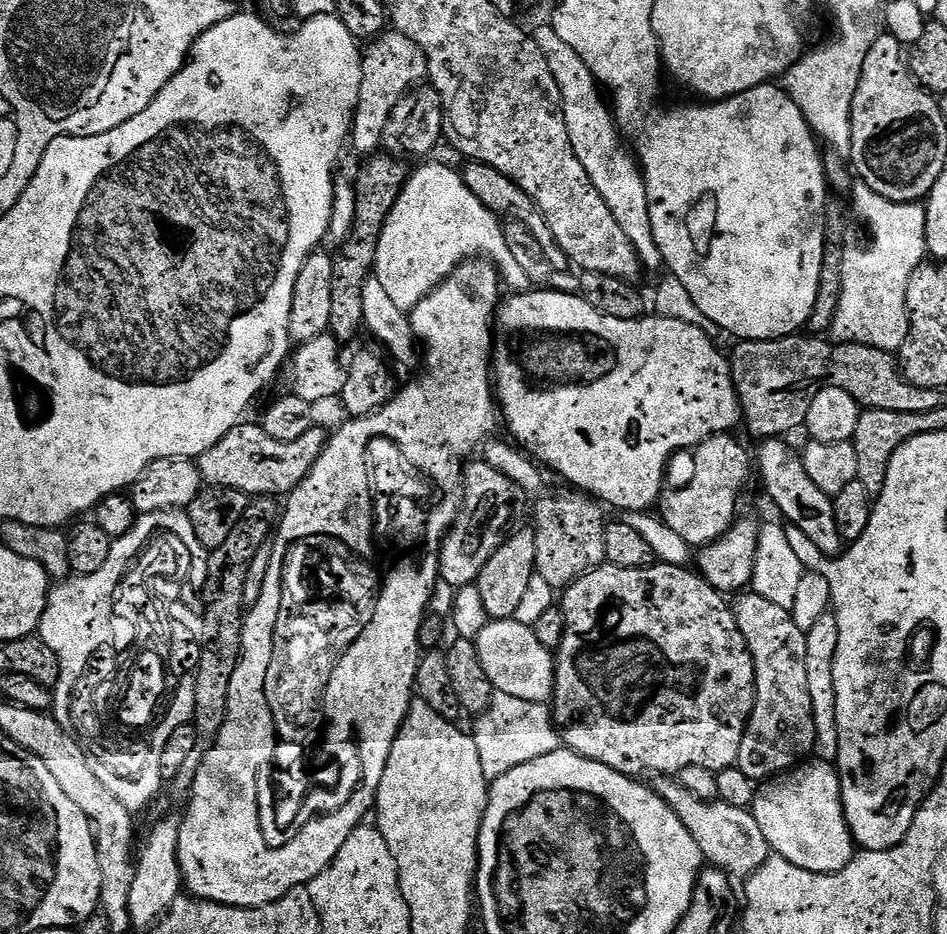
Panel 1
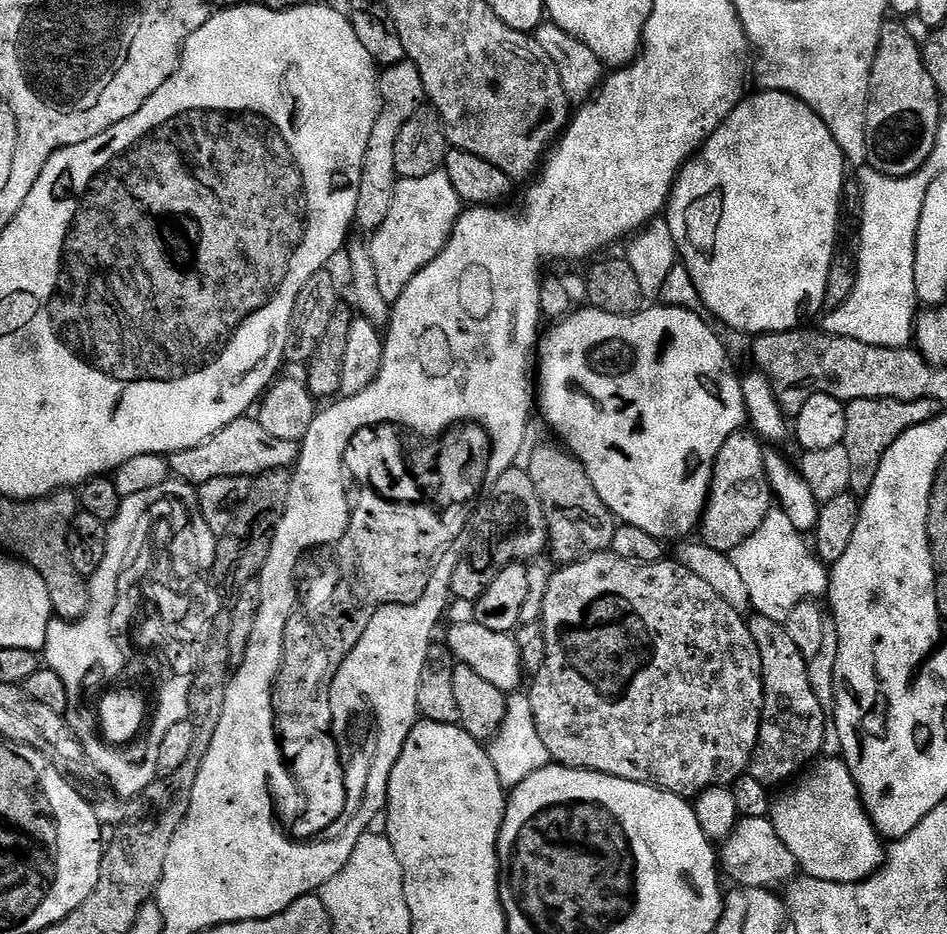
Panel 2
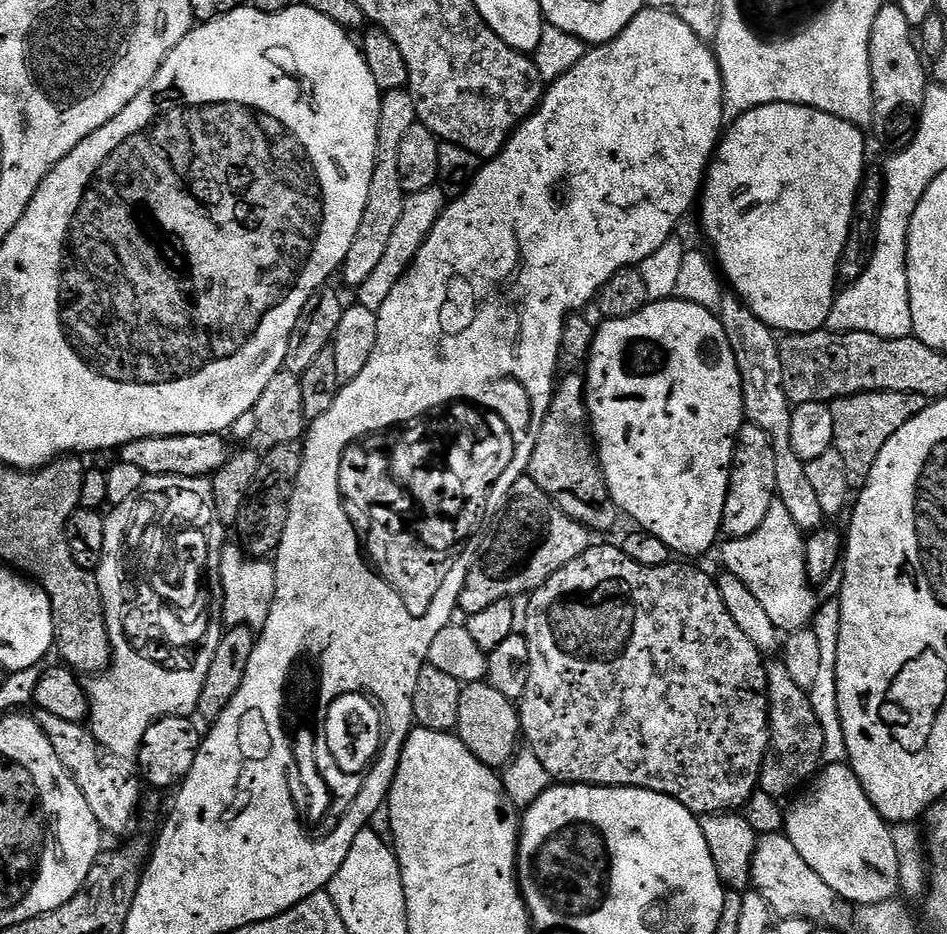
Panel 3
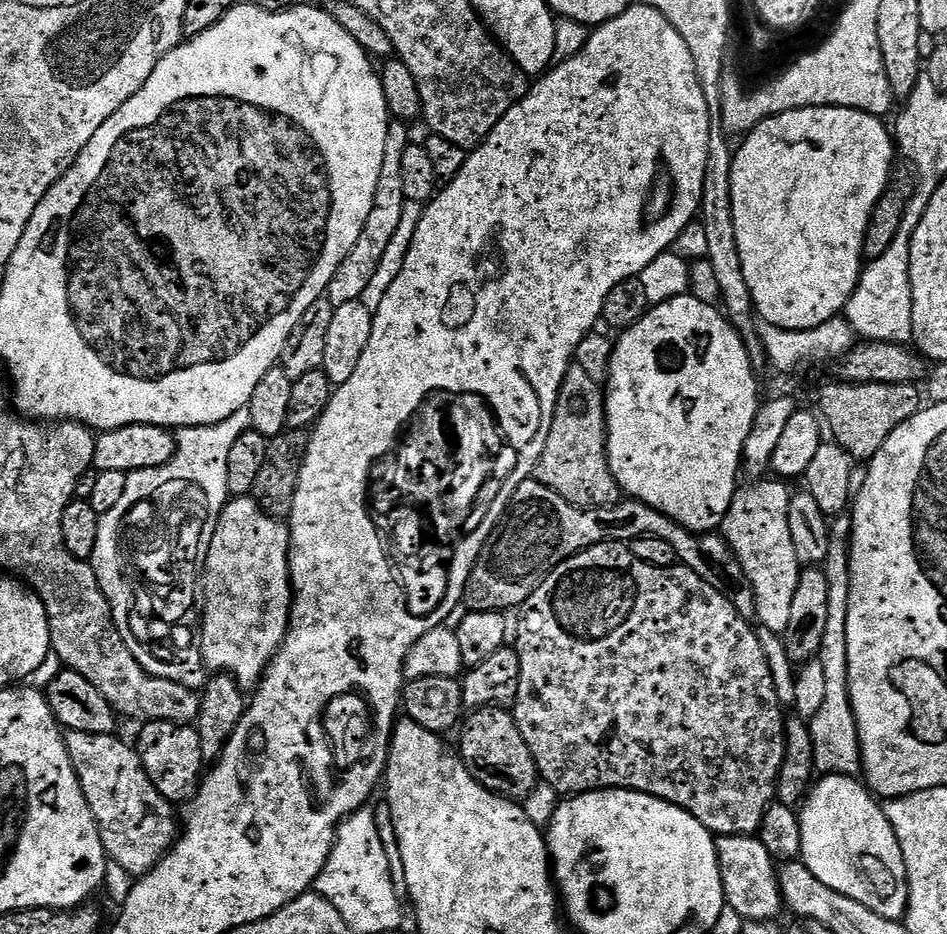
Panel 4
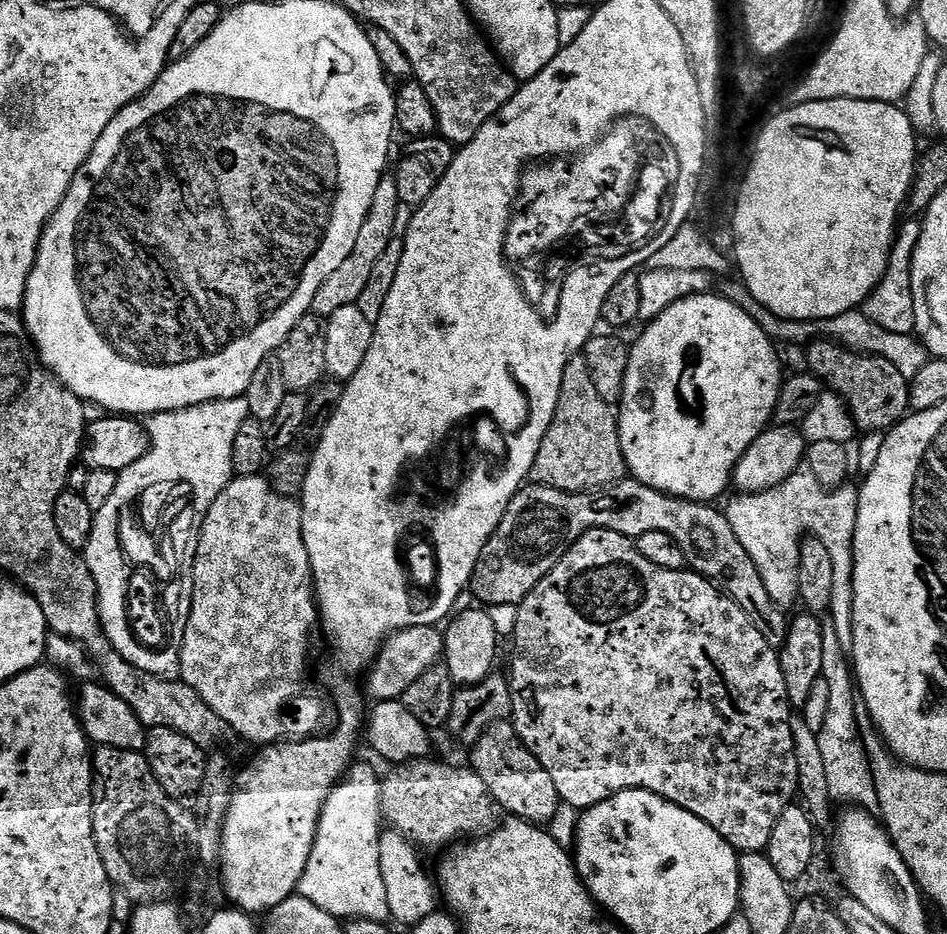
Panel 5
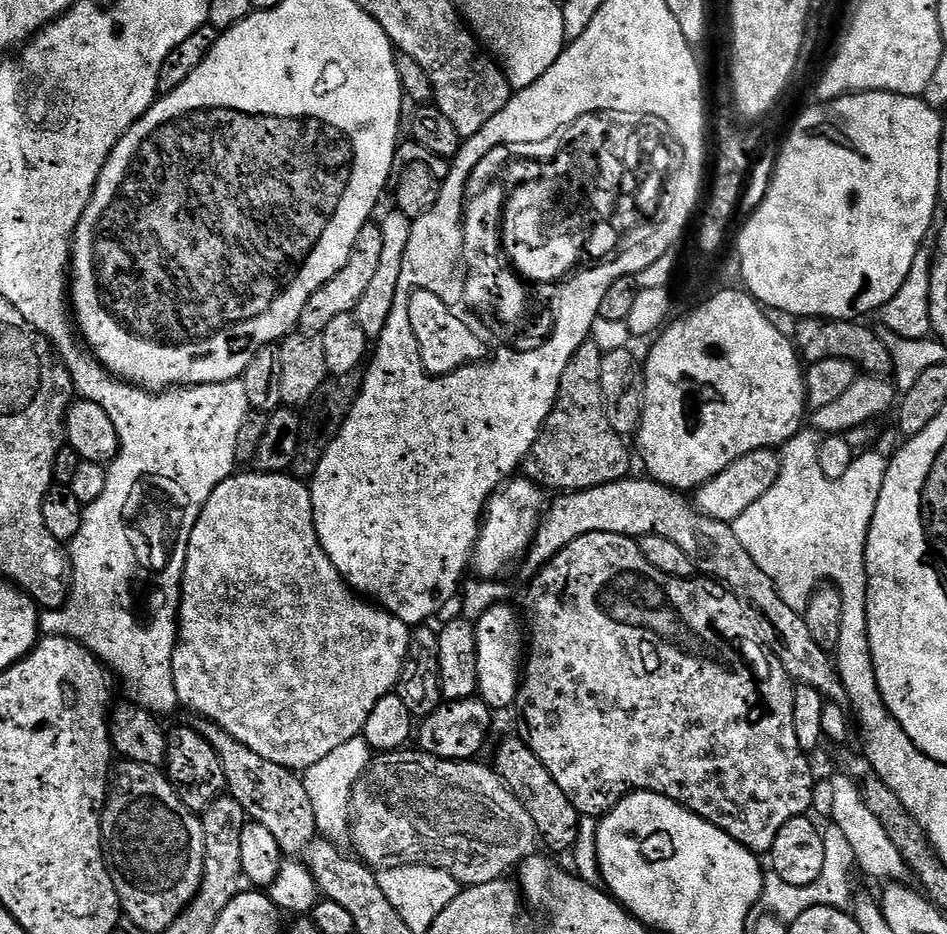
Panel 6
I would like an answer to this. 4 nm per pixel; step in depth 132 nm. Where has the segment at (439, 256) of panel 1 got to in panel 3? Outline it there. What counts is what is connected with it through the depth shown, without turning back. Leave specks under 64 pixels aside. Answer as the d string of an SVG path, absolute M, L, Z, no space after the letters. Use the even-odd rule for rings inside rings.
M439 186L405 195L402 219L398 221L394 235L390 237L390 242L386 246L386 254L380 259L378 267L374 269L374 274L370 274L370 278L366 278L366 282L362 282L362 286L358 289L358 302L366 306L366 310L379 313L386 298L390 298L390 290L394 290L396 283L407 272L409 264L413 263L420 253L420 248L426 242L426 238L434 230L434 222L438 222L445 207L446 197L443 188Z

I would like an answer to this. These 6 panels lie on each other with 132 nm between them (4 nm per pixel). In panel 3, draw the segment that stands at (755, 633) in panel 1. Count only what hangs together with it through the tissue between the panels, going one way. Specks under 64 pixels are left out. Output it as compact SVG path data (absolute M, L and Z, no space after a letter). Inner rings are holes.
M783 659L773 660L776 661L767 665L768 749L758 788L771 796L785 798L791 797L799 784L807 785L820 771L824 758L824 735L822 726L818 726L818 714L814 714L811 695L790 678L790 670L786 670Z

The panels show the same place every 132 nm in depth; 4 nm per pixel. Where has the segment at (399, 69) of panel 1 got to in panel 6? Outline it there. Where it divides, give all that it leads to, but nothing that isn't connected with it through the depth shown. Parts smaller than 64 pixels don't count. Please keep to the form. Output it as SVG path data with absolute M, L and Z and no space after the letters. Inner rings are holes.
M370 222L366 226L362 226L362 234L358 234L358 238L354 242L354 250L350 254L346 266L342 266L342 270L338 270L338 274L334 274L334 278L330 278L330 282L326 282L321 288L314 290L314 294L310 294L310 302L306 302L306 306L302 306L299 327L309 334L323 334L326 326L330 326L330 322L334 322L334 318L342 318L355 313L358 302L362 302L362 294L366 294L370 281L374 279L376 271L378 271L381 258L382 230L379 223Z

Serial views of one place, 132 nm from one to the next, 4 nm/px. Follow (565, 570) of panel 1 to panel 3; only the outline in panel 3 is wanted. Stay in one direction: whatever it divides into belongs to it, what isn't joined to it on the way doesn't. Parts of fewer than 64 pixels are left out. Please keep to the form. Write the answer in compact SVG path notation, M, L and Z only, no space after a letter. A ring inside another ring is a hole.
M568 372L565 376L563 373L557 379L542 430L538 430L538 442L534 446L527 475L538 482L538 486L542 486L542 490L563 512L570 514L570 518L600 534L615 526L618 509L600 468L600 458L590 431L585 383L585 377L576 372Z

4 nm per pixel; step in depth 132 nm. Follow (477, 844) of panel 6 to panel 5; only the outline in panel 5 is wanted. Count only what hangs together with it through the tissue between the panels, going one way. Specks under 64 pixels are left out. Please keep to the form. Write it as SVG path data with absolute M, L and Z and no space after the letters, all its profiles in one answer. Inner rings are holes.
M425 758L423 760L410 760L406 764L395 765L391 770L392 773L387 777L383 777L380 786L380 814L381 817L386 821L387 827L394 831L398 831L407 839L411 841L412 844L419 846L421 849L424 848L444 848L447 849L449 846L447 844L452 844L456 839L458 841L464 842L469 838L479 838L481 836L486 836L488 833L494 831L498 827L498 819L496 820L496 812L498 813L498 805L496 799L488 793L486 786L482 782L482 778L478 778L478 774L473 772L471 767L464 766L464 768L455 768L452 764L443 764L440 760L432 760L433 758Z

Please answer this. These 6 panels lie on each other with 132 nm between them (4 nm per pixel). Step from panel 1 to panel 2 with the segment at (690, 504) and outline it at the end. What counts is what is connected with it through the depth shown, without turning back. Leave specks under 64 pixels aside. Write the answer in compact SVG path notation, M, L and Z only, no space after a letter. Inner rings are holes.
M748 430L735 432L722 446L712 471L708 504L698 525L699 539L706 546L730 554L762 526L766 514L774 506L771 484L767 481L765 451L760 437Z

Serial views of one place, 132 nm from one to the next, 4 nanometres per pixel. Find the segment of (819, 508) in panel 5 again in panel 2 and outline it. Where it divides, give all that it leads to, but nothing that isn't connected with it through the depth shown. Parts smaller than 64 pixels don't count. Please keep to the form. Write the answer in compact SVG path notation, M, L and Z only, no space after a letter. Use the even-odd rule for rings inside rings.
M773 506L766 514L762 526L742 542L730 553L738 574L742 577L742 582L746 582L746 594L748 603L759 615L779 620L781 622L788 619L790 610L807 600L819 601L827 593L830 572L825 565L821 564L816 558L815 552L812 551L805 533L794 528L793 523L779 506Z

